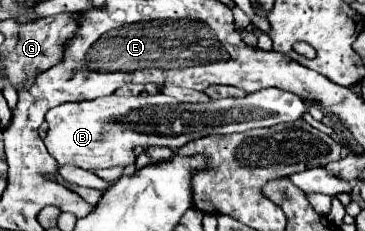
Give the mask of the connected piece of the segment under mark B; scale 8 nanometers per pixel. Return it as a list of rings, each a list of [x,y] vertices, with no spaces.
[[[261,89],[241,99],[221,99],[209,105],[191,105],[167,99],[167,95],[137,95],[117,97],[107,95],[93,101],[63,103],[49,109],[49,133],[45,137],[47,151],[59,161],[59,165],[75,165],[87,171],[107,169],[115,165],[129,165],[136,161],[133,149],[149,145],[167,145],[179,149],[185,143],[207,135],[229,135],[237,131],[249,131],[255,127],[269,127],[277,123],[291,123],[301,119],[307,111],[305,97],[297,97],[287,89]]]

